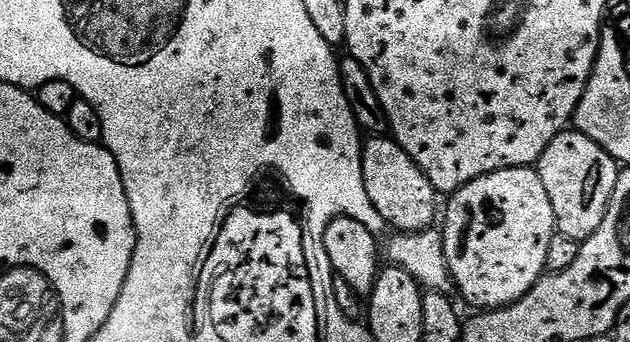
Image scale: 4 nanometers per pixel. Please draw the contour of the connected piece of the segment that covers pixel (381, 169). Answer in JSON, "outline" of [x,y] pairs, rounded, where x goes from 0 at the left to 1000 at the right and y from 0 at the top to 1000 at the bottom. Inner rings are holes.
{"outline":[[[589,404],[575,418],[576,523],[579,561],[592,585],[592,608],[608,637],[616,664],[633,678],[675,673],[686,658],[690,637],[690,579],[694,558],[681,538],[671,494],[659,477],[625,404]]]}

